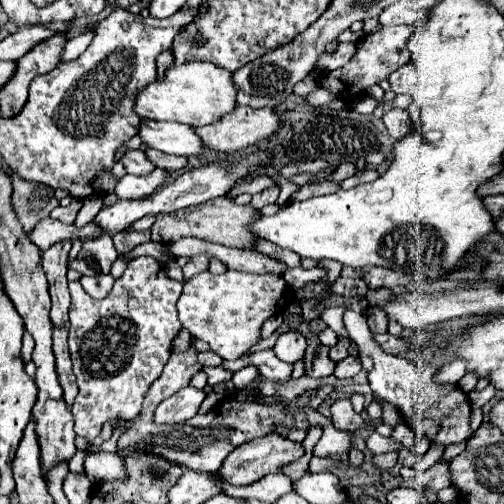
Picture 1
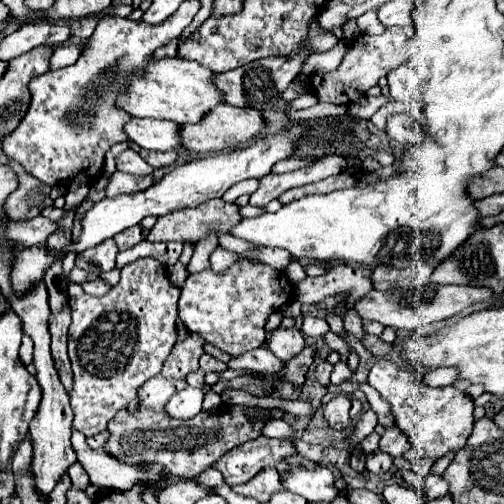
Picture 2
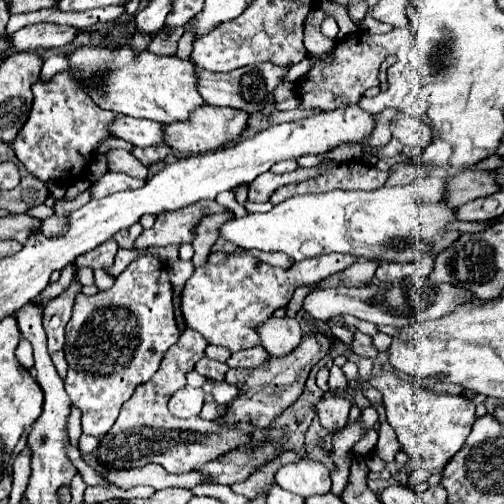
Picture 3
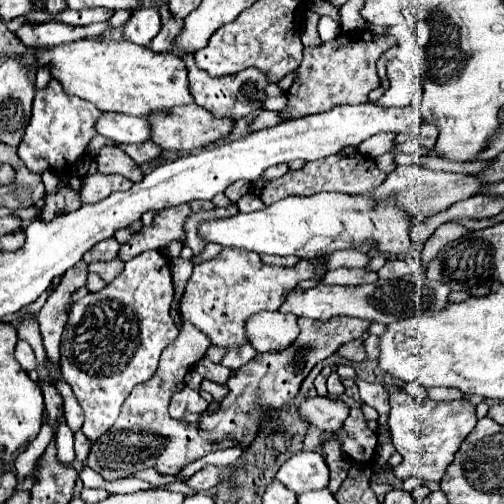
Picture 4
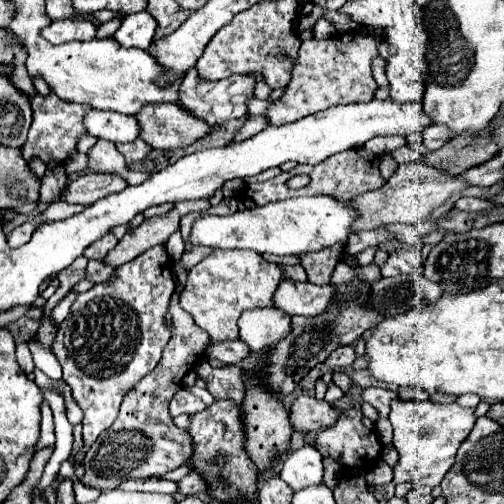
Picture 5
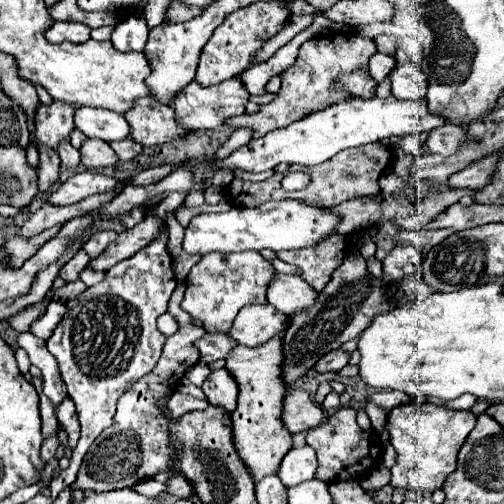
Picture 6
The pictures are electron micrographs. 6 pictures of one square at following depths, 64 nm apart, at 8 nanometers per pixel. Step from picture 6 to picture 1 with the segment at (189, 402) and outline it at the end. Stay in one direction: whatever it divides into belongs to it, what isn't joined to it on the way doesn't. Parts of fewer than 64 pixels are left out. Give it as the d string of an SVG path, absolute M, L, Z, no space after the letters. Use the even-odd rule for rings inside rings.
M186 386L180 392L176 392L174 396L162 400L154 412L154 424L158 426L172 426L172 424L182 424L186 420L190 420L192 416L196 416L198 406L204 400L204 390L198 390L194 386Z

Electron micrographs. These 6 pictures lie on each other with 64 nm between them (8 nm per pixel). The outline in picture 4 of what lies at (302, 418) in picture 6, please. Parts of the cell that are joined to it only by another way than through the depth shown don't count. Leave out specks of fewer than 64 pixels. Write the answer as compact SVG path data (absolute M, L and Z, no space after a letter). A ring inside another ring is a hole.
M316 396L316 398L308 398L304 404L300 404L298 410L304 420L312 422L314 426L318 426L324 432L334 434L344 426L350 406L340 398Z

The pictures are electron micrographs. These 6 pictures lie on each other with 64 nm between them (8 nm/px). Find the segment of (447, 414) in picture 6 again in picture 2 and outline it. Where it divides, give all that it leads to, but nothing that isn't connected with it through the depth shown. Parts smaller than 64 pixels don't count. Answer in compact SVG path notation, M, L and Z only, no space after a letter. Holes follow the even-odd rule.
M378 360L372 366L368 374L368 384L378 390L386 402L390 402L396 426L406 432L414 448L424 450L424 454L434 460L438 460L450 450L458 452L464 448L474 426L474 402L466 392L452 386L430 388L428 384L424 384L418 372L404 366L396 366L390 360Z

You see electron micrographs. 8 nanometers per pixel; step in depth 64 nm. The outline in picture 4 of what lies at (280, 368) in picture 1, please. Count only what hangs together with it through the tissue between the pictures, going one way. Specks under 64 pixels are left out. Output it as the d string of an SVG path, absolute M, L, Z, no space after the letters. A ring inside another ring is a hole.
M246 344L246 346L242 346L242 348L228 348L228 354L224 356L222 364L224 364L226 368L236 370L236 368L242 368L244 364L252 362L256 356L258 356L258 352L256 352L250 344Z

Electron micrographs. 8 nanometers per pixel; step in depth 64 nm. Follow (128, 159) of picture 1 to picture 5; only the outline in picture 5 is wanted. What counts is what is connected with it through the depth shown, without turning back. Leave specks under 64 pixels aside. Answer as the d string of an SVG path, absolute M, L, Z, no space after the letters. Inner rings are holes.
M98 140L96 146L88 152L88 168L92 172L108 172L122 176L128 184L142 184L148 178L148 172L130 170L124 156L108 140Z

